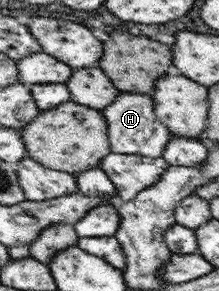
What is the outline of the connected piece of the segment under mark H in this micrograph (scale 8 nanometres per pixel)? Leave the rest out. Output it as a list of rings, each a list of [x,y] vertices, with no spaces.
[[[120,92],[116,100],[101,110],[109,123],[109,142],[114,154],[142,154],[150,158],[163,158],[172,135],[157,118],[153,97],[140,92]]]

